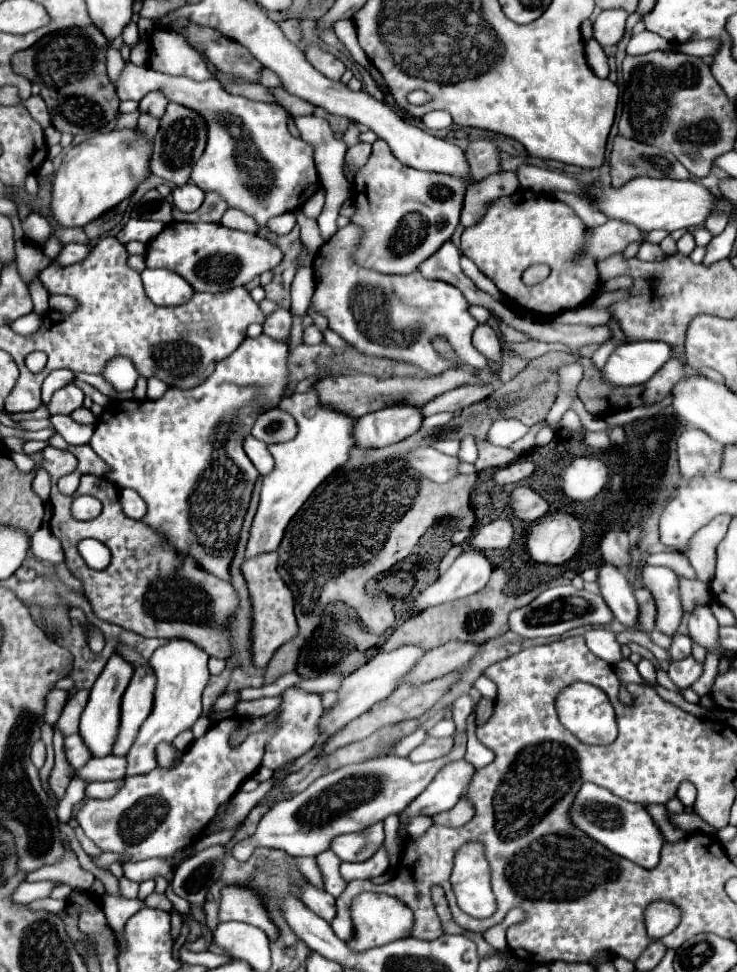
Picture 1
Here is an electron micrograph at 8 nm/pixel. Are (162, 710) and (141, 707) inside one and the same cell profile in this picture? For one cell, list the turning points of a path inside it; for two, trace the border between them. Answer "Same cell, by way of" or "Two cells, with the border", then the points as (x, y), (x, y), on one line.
Two cells, with the border (126, 756), (132, 749), (143, 723), (149, 718), (153, 710), (157, 680), (153, 668), (148, 664)

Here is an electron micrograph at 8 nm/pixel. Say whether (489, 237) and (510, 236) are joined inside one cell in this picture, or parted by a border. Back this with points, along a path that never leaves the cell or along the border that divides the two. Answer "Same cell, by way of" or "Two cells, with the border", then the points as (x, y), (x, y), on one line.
Same cell, by way of (499, 237)

